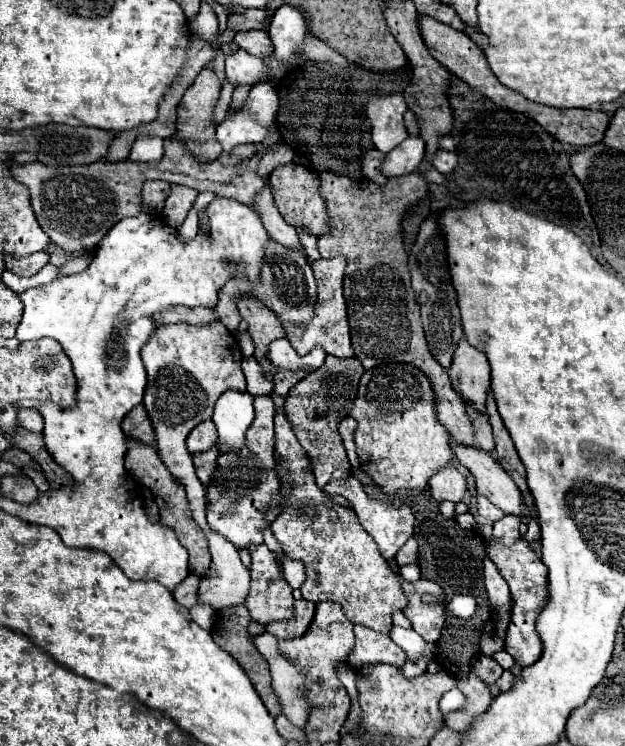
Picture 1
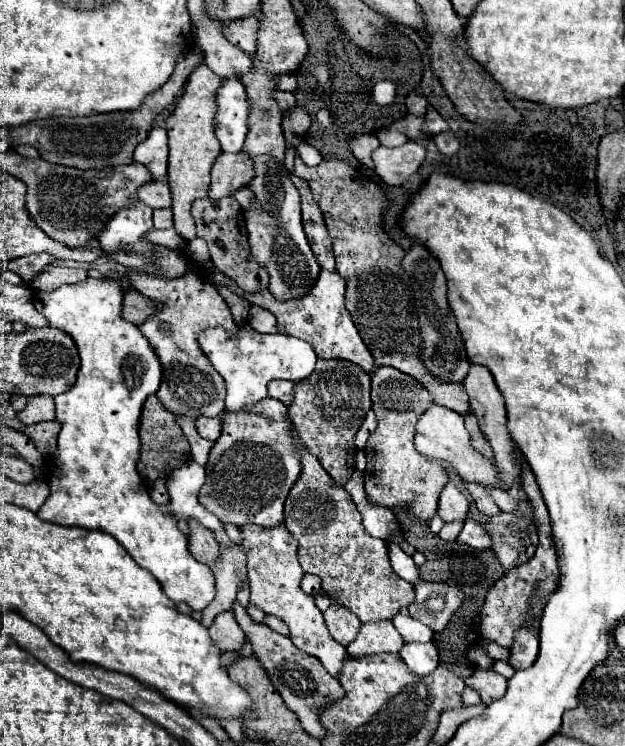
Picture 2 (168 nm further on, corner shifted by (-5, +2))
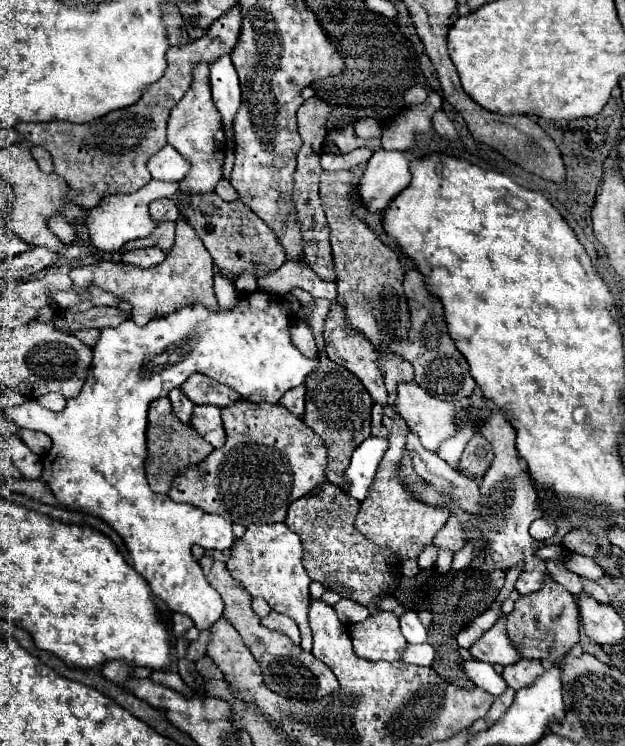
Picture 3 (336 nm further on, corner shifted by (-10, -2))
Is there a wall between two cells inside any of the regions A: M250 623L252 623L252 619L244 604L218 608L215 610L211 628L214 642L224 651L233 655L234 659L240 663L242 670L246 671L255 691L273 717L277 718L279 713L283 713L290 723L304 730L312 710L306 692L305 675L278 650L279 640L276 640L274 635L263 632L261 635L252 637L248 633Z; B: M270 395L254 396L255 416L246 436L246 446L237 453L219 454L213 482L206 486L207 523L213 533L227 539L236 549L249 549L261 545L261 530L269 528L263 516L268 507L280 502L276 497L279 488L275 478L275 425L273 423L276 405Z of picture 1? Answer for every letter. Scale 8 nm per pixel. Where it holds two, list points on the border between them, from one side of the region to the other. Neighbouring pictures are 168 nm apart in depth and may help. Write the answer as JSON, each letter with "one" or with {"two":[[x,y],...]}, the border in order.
{"A":{"two":[[254,637],[253,643],[257,651],[267,662],[270,684],[277,697],[281,712]]},"B":"one"}

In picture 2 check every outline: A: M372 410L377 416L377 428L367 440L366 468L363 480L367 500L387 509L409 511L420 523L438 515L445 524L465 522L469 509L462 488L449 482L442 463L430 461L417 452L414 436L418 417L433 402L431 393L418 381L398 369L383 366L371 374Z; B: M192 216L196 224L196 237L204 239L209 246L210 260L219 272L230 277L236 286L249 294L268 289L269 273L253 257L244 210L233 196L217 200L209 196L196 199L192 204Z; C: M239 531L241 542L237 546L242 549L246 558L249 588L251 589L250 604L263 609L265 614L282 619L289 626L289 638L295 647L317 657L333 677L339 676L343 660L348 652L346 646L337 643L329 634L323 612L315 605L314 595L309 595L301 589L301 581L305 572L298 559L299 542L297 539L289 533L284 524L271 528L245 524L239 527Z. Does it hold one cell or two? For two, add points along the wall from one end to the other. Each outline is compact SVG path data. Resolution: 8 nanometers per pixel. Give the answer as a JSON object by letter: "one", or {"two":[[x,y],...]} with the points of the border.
{"A":{"two":[[448,481],[438,496],[436,514]]},"B":"one","C":"one"}

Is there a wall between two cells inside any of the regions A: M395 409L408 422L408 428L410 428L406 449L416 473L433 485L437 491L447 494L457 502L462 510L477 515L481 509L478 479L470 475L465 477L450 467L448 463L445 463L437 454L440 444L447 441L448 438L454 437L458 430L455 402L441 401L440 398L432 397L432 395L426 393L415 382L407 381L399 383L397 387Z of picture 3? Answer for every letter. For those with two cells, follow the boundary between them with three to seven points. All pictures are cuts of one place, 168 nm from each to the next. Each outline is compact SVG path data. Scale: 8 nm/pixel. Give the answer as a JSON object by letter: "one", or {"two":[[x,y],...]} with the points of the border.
{"A":{"two":[[410,432],[413,432],[418,437],[419,442],[425,448],[436,453]]}}

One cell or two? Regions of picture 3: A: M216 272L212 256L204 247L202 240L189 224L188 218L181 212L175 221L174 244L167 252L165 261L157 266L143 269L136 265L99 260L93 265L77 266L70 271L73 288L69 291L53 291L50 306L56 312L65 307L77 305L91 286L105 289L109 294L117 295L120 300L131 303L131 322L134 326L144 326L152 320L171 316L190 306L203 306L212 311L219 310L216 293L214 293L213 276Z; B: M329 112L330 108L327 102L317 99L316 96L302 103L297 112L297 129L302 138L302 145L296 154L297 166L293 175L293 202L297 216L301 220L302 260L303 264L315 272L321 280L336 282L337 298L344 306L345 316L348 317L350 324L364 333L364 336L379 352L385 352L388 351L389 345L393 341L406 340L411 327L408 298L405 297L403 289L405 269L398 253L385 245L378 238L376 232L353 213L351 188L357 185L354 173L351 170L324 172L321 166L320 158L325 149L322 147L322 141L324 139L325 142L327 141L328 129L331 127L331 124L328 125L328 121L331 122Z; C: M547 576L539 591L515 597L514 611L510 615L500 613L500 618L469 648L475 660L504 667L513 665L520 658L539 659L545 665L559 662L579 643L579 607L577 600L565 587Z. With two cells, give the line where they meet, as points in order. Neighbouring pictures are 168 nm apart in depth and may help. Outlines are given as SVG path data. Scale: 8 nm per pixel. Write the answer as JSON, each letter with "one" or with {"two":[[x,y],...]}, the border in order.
{"A":"one","B":{"two":[[325,172],[319,177],[318,195],[328,228],[330,250],[336,275],[335,281]]},"C":{"two":[[499,620],[503,621],[508,640],[521,657]]}}

